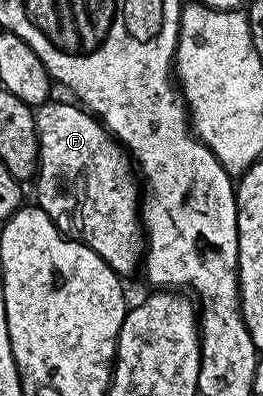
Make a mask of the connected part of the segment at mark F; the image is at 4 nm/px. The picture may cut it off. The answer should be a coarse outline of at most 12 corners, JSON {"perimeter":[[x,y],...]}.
{"perimeter":[[35,109],[36,204],[128,279],[146,235],[128,152],[88,109]]}

